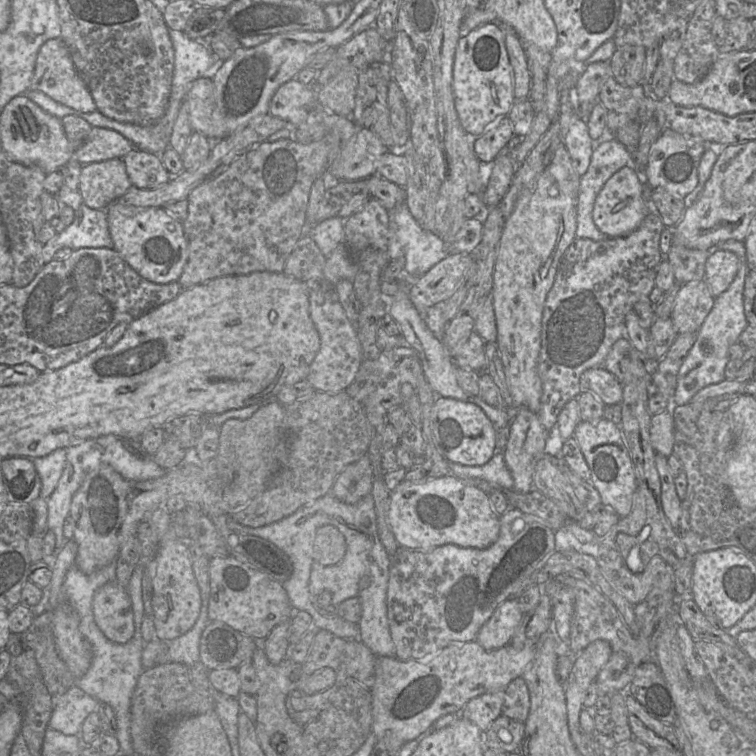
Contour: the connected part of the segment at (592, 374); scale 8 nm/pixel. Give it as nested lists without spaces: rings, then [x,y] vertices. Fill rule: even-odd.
[[[604,367],[591,368],[580,377],[582,391],[592,392],[604,405],[620,404],[623,385]]]

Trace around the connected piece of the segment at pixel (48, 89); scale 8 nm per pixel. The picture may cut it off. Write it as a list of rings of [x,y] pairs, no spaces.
[[[62,38],[47,40],[40,47],[36,66],[28,91],[38,90],[58,103],[84,113],[92,113],[97,110],[85,82],[77,73],[69,51]]]

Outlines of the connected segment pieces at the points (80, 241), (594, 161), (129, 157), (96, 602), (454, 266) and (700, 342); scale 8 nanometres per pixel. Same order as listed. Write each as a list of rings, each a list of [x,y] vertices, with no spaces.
[[[64,184],[55,196],[59,203],[73,209],[74,219],[62,232],[55,234],[43,245],[42,259],[45,264],[53,261],[54,254],[62,248],[113,249],[105,210],[89,208],[78,190],[72,191]]]
[[[609,132],[603,139],[596,143],[593,141],[593,153],[586,173],[580,179],[579,192],[577,197],[577,228],[576,238],[587,238],[593,241],[602,241],[608,238],[601,232],[593,222],[593,208],[596,198],[605,183],[621,168],[632,163],[633,155],[626,147],[616,140]]]
[[[134,149],[123,158],[132,186],[150,190],[168,183],[170,174],[158,156]]]
[[[116,581],[97,590],[93,600],[94,619],[112,642],[126,644],[135,633],[132,604],[127,589]]]
[[[451,252],[447,257],[434,265],[428,272],[409,288],[409,297],[420,314],[440,302],[446,302],[458,289],[459,284],[471,263],[475,260],[473,254]]]
[[[731,239],[711,247],[708,253],[711,254],[718,250],[728,250],[736,254],[739,260],[738,272],[729,287],[715,297],[710,312],[696,333],[696,340],[678,370],[676,389],[671,400],[672,405],[688,403],[702,388],[726,379],[725,367],[730,360],[729,347],[738,342],[741,333],[748,326],[744,313],[743,294],[746,276],[750,270],[746,257],[745,244],[742,241]]]

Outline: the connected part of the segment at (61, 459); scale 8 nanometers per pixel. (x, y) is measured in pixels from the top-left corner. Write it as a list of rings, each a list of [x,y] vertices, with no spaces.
[[[59,448],[47,456],[32,460],[42,483],[40,497],[47,500],[56,489],[65,469],[66,449]]]

